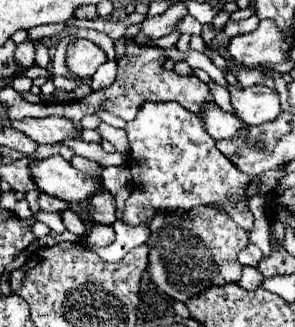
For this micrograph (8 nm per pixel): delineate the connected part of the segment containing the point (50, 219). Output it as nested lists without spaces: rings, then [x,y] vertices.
[[[38,211],[35,214],[35,218],[37,221],[46,224],[51,230],[58,234],[66,231],[62,218],[58,213],[46,213],[43,211]]]

